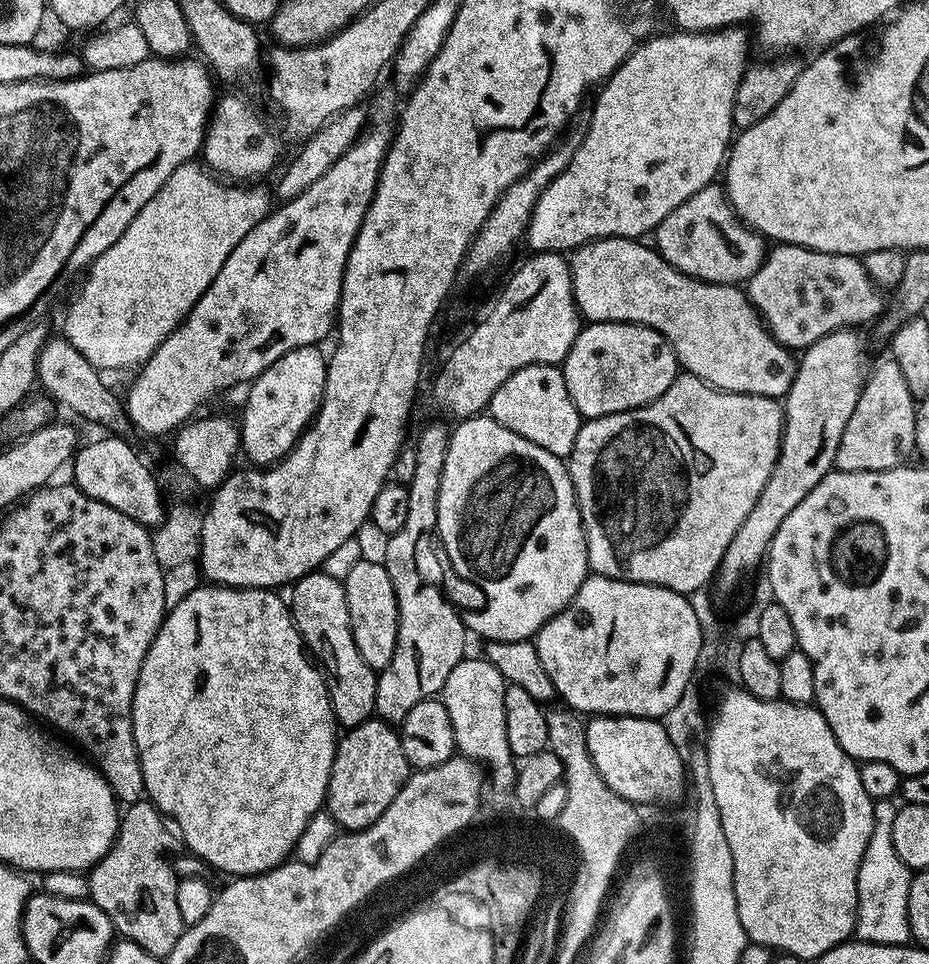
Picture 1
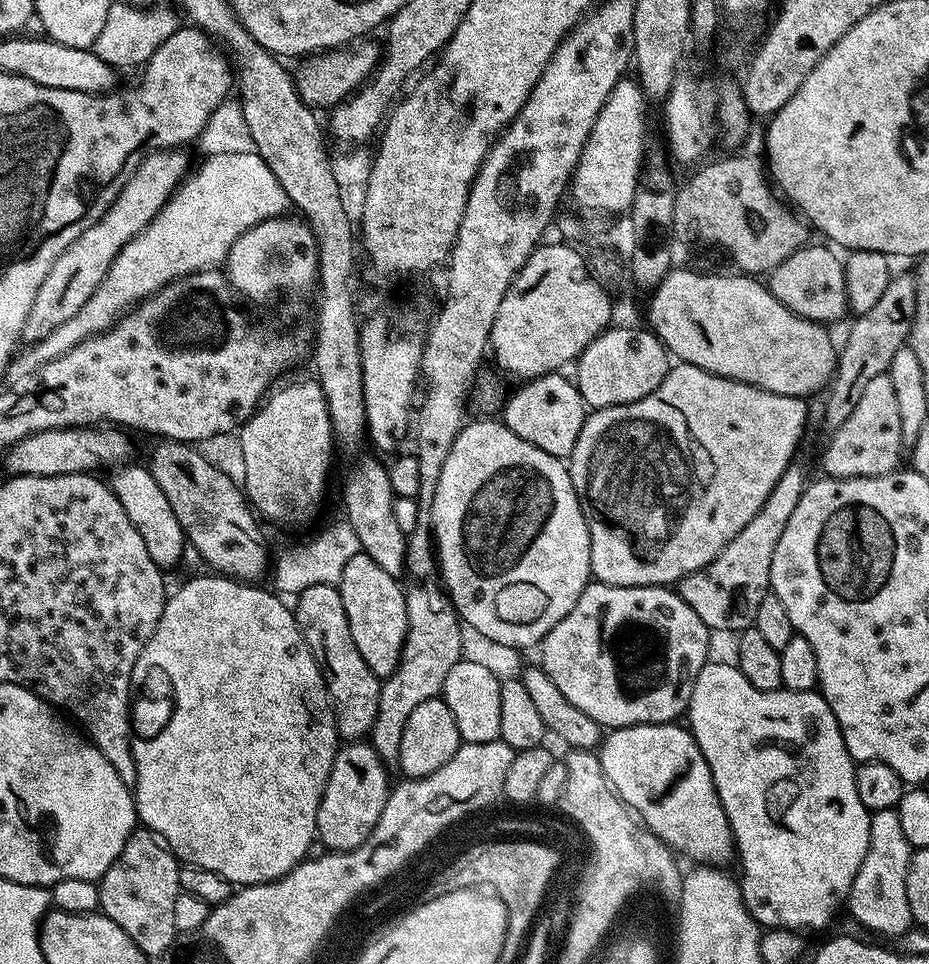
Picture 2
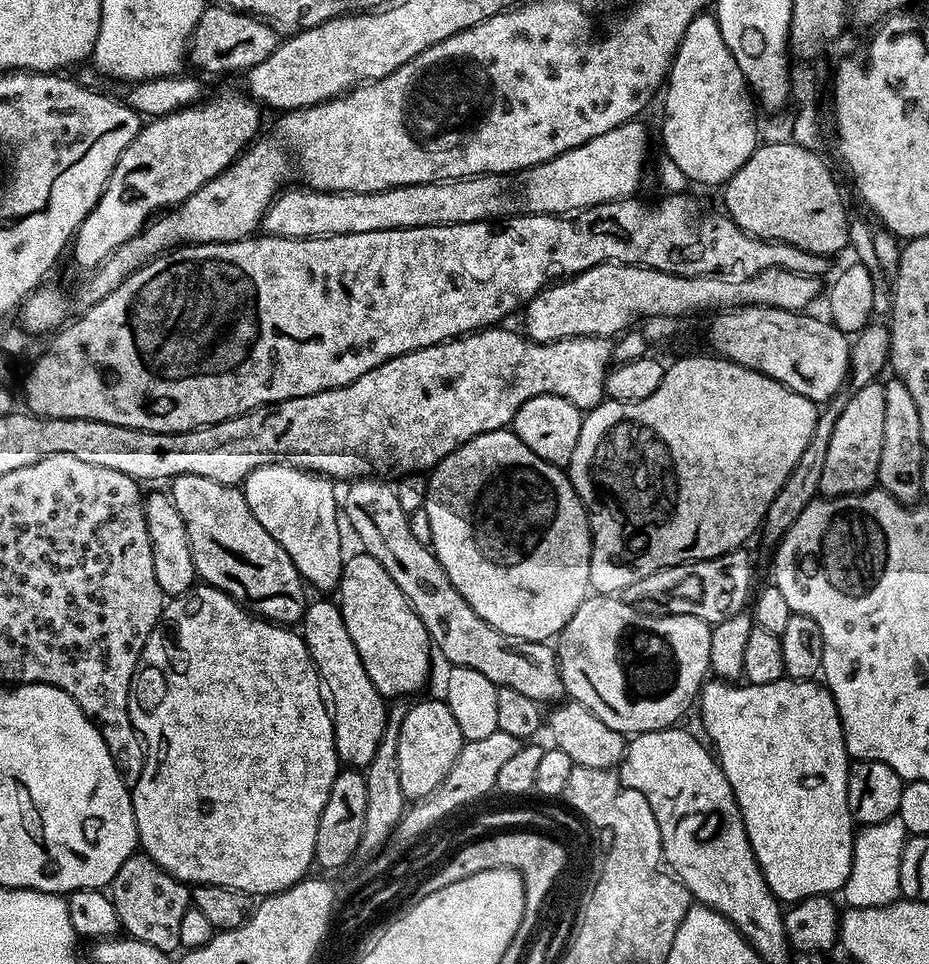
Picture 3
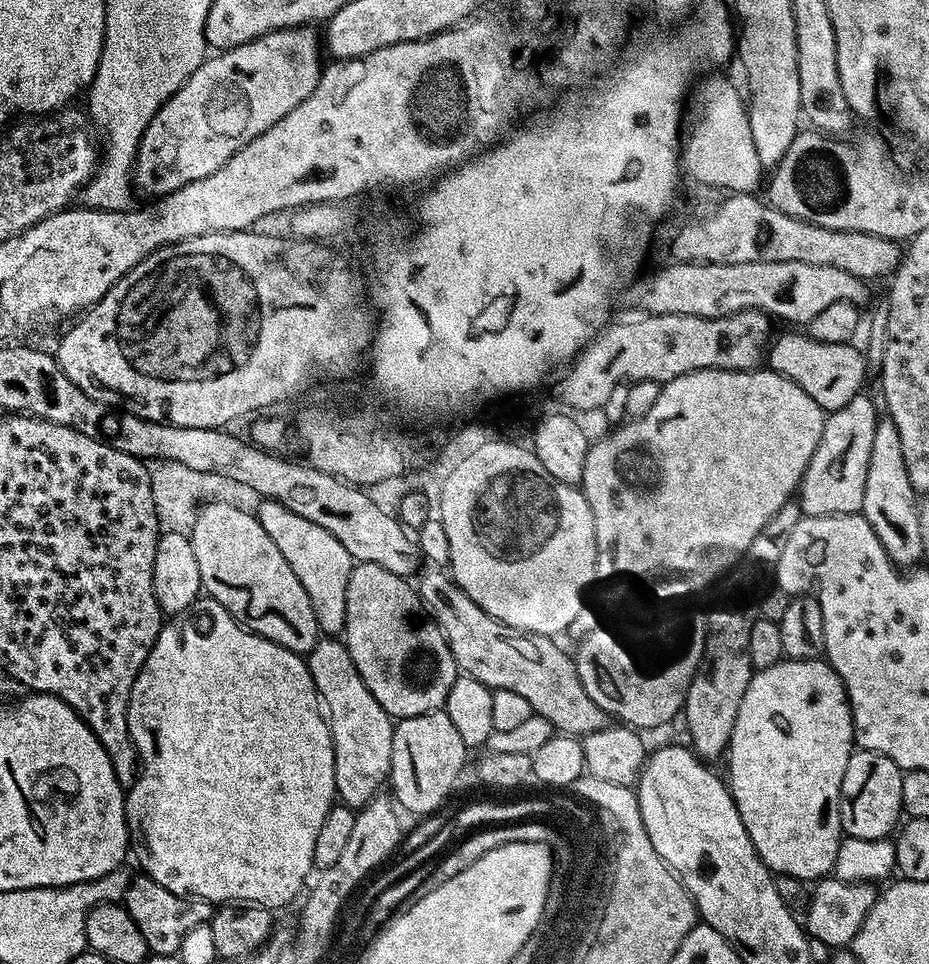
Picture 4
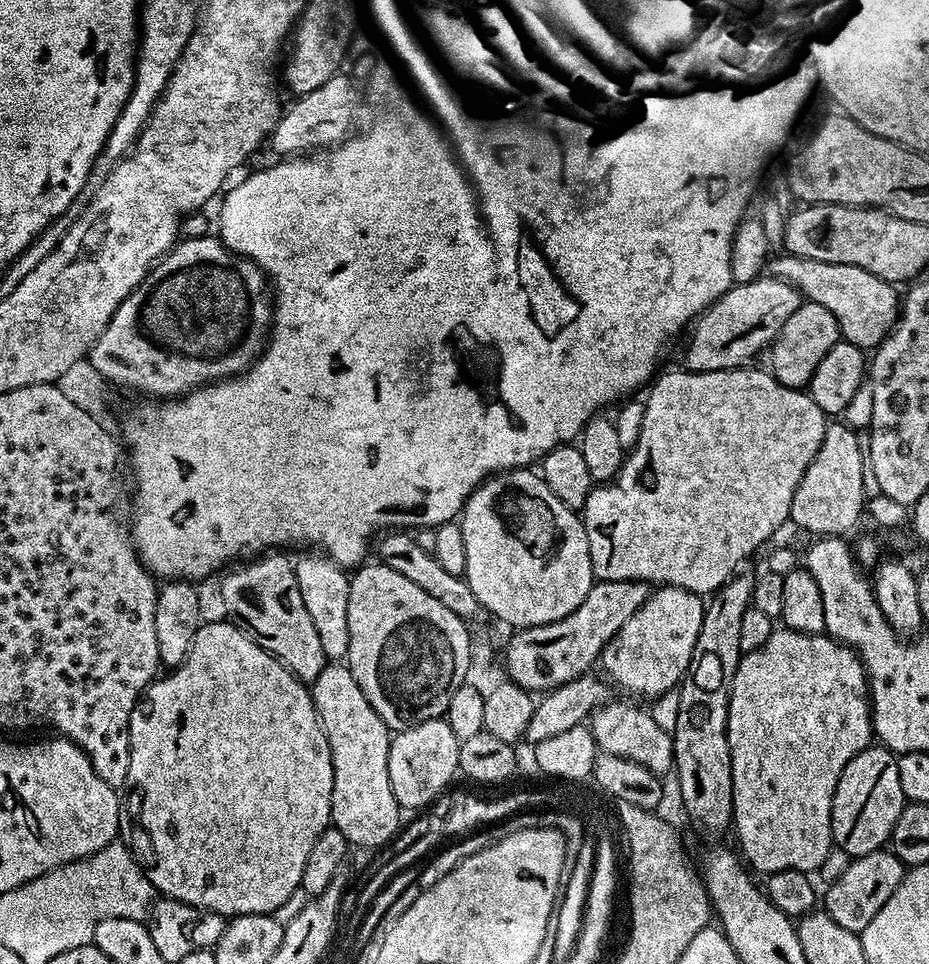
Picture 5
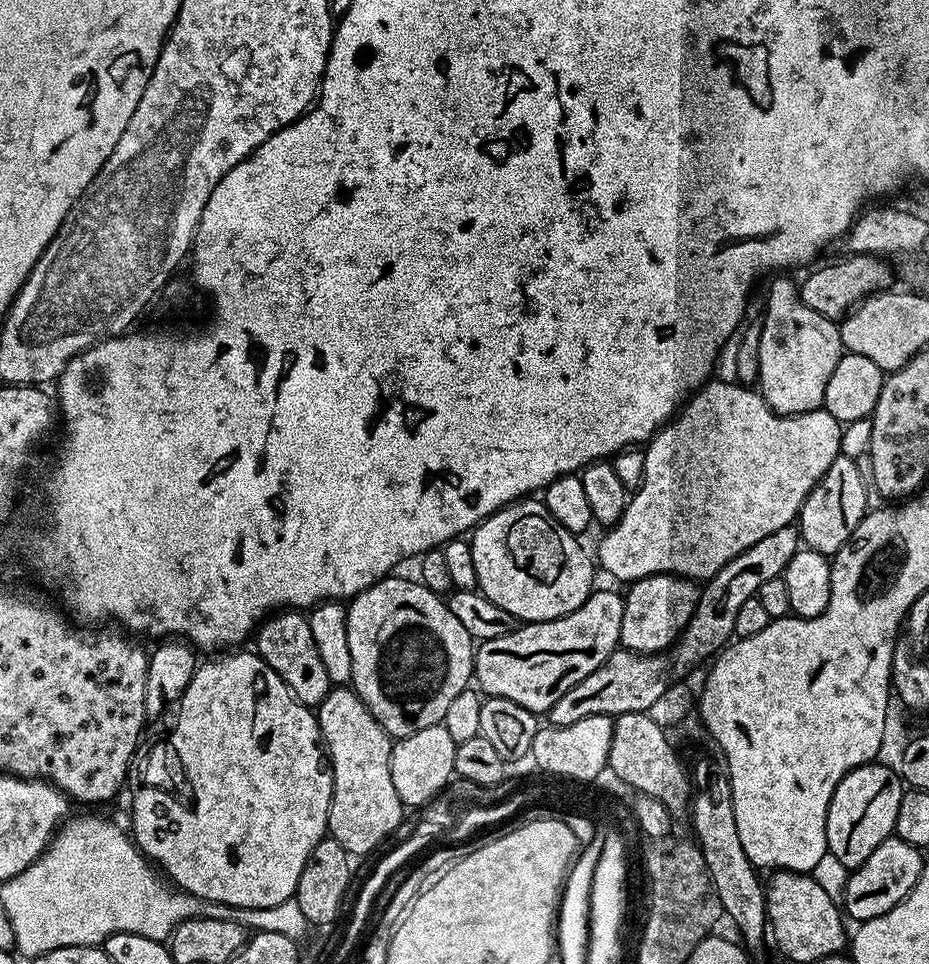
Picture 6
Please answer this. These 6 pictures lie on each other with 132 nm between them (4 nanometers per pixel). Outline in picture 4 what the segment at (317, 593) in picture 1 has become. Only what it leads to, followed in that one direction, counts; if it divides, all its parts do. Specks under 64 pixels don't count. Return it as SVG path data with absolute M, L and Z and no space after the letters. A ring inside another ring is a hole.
M321 638L307 653L308 669L326 709L328 729L334 746L334 778L339 803L359 810L389 783L392 774L393 717L378 706L378 698L366 690L366 682L350 658L350 650L340 638Z

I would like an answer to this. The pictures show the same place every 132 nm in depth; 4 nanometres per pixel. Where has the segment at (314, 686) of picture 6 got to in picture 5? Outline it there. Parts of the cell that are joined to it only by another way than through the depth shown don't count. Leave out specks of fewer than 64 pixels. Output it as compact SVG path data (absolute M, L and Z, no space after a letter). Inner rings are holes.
M261 554L225 571L223 576L220 596L224 599L225 610L233 616L229 617L243 628L254 642L258 642L262 650L266 650L283 662L303 684L311 686L318 678L318 674L322 674L326 658L322 654L318 633L314 631L314 621L310 619L306 605L302 603L302 590L298 590L298 578L293 561L291 559L288 561L284 554Z

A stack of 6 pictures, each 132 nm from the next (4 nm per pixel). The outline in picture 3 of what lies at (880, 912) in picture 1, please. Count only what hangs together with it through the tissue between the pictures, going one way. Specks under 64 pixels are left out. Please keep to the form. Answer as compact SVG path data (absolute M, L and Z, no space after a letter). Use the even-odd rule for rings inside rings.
M897 814L886 818L886 822L863 825L855 837L850 878L842 889L845 905L848 908L885 908L887 904L895 904L901 899L902 850L909 837L906 826L902 826L902 818Z

